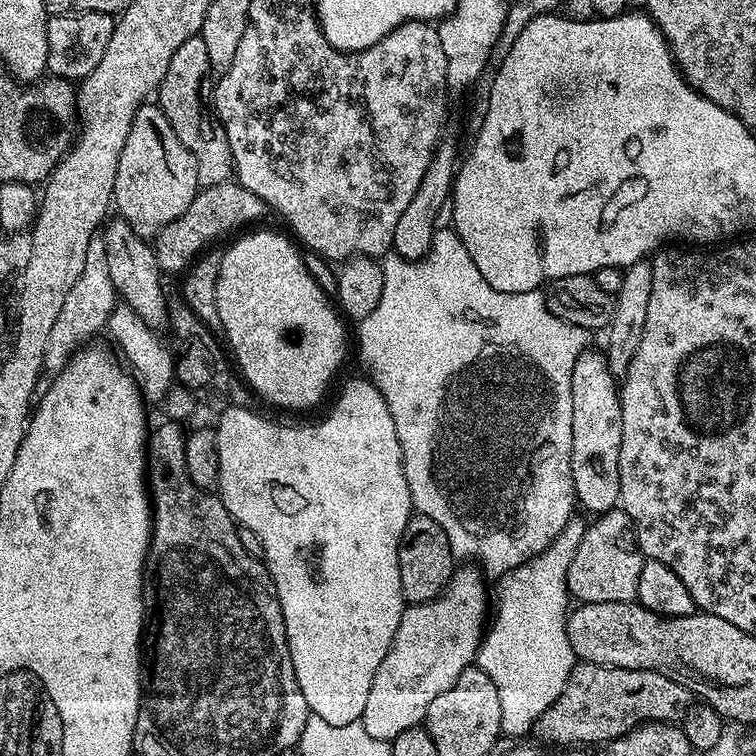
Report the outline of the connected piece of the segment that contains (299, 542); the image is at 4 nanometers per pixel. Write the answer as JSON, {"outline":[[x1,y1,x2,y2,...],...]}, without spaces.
{"outline":[[371,379,352,380,340,392,332,413,317,424,300,424,295,428,292,424,275,424,248,408,229,406,219,413,220,421,214,424,218,438,218,470,220,471,220,487,218,495,239,527,254,530,258,534,258,542,262,542,262,557,268,565,268,572,276,587,276,593,282,606,282,618,286,626,286,638,290,646,290,662,294,662,294,674,298,678,298,686,302,698,306,698,308,711,311,715,322,718,322,722,330,722,330,726,346,726,357,723,366,710,366,697,370,694,370,685,374,683,374,674,378,674,378,666,382,666,382,658,392,649,394,636,398,630,398,622,402,622,402,614,406,601,402,594,402,578,398,570,398,554,408,519,414,515,410,486,406,486,404,459,398,442,398,434,394,426,394,418,390,418,390,410]]}

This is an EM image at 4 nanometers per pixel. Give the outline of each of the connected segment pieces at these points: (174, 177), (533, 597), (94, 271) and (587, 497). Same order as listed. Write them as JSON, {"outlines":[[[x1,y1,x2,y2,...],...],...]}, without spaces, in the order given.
{"outlines":[[[146,102,138,110,138,114,134,118,134,122,130,126,130,134,126,134,126,146,122,146,122,158,118,158,118,174,114,178,114,194,112,195,114,201,114,208,117,212,119,219,130,222,130,226,134,230,134,234,145,238,155,238,160,231,170,222,174,222,176,218,186,213,186,208,190,206,200,188,198,182,198,170,194,158,190,154,190,150,186,150,186,146,182,146,182,142,178,142,178,134,174,134,174,126,170,126,170,122,166,122,164,111,160,109,155,103]],[[574,514,549,548,528,559,522,566,508,571,497,581,499,590,497,598,496,595,494,598,492,619,480,641,475,663,484,673,489,674,490,680,498,689,498,698,502,705,500,729,506,736,510,735,510,738,523,737,520,735,527,731,529,733,535,727,545,710,562,694,562,690,568,685,573,666,578,663,566,634,565,622,570,611,569,568,588,525,583,518,585,519,583,515]],[[103,235,92,237,89,248,86,250,86,263,82,265,82,274,78,274,78,282,70,290,58,319,50,329,50,338,46,342,44,355,44,372,55,374,66,367,69,360,89,343,91,336,105,331,108,319,118,305,118,297,114,290,114,282,110,282,110,269,106,262]],[[586,350,574,364,572,395,572,449,570,466,577,505,585,513,601,514,620,502,618,450,622,450,622,406,617,377,612,375,603,351]]]}

